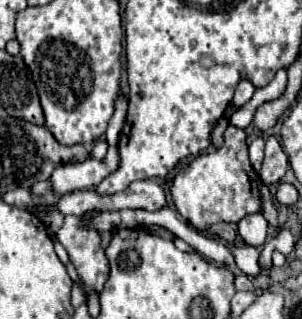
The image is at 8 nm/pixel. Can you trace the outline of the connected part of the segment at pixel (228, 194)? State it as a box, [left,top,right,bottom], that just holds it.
[171,124,261,232]

